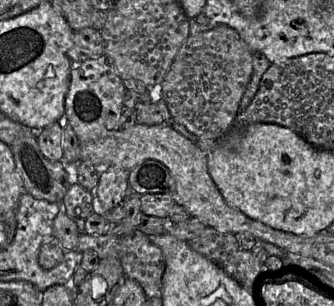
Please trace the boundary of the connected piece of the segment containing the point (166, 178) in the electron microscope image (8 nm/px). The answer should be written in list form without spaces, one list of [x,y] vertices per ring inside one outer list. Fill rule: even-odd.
[[[145,160],[129,172],[134,192],[175,196],[176,183],[169,169],[157,160]]]

